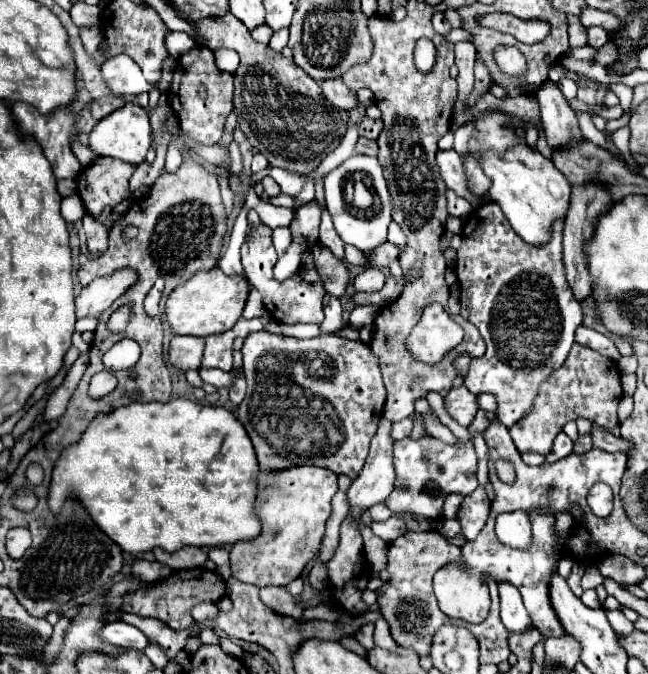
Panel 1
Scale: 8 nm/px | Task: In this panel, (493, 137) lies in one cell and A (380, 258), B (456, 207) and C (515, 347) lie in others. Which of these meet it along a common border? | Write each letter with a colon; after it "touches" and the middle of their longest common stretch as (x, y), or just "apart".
A: apart
B: apart
C: touches (517, 234)

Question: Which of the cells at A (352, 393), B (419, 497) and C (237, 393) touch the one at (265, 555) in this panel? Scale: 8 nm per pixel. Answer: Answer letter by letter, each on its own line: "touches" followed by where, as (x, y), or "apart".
A: touches (301, 465)
B: apart
C: apart

